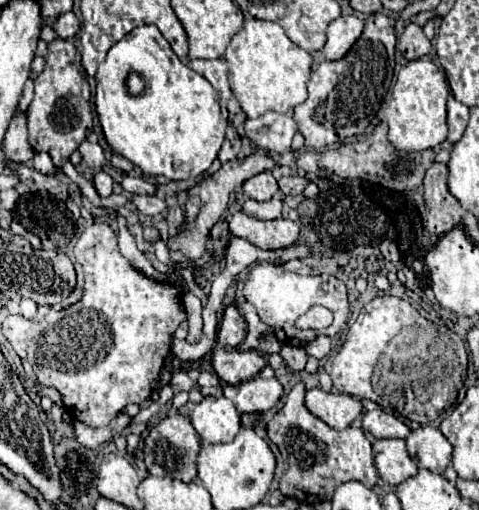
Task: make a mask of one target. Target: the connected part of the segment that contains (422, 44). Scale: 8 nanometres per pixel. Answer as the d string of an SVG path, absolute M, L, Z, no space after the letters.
M408 23L404 33L398 37L398 49L404 55L404 59L412 61L412 59L420 59L420 57L428 55L432 45L416 23Z

